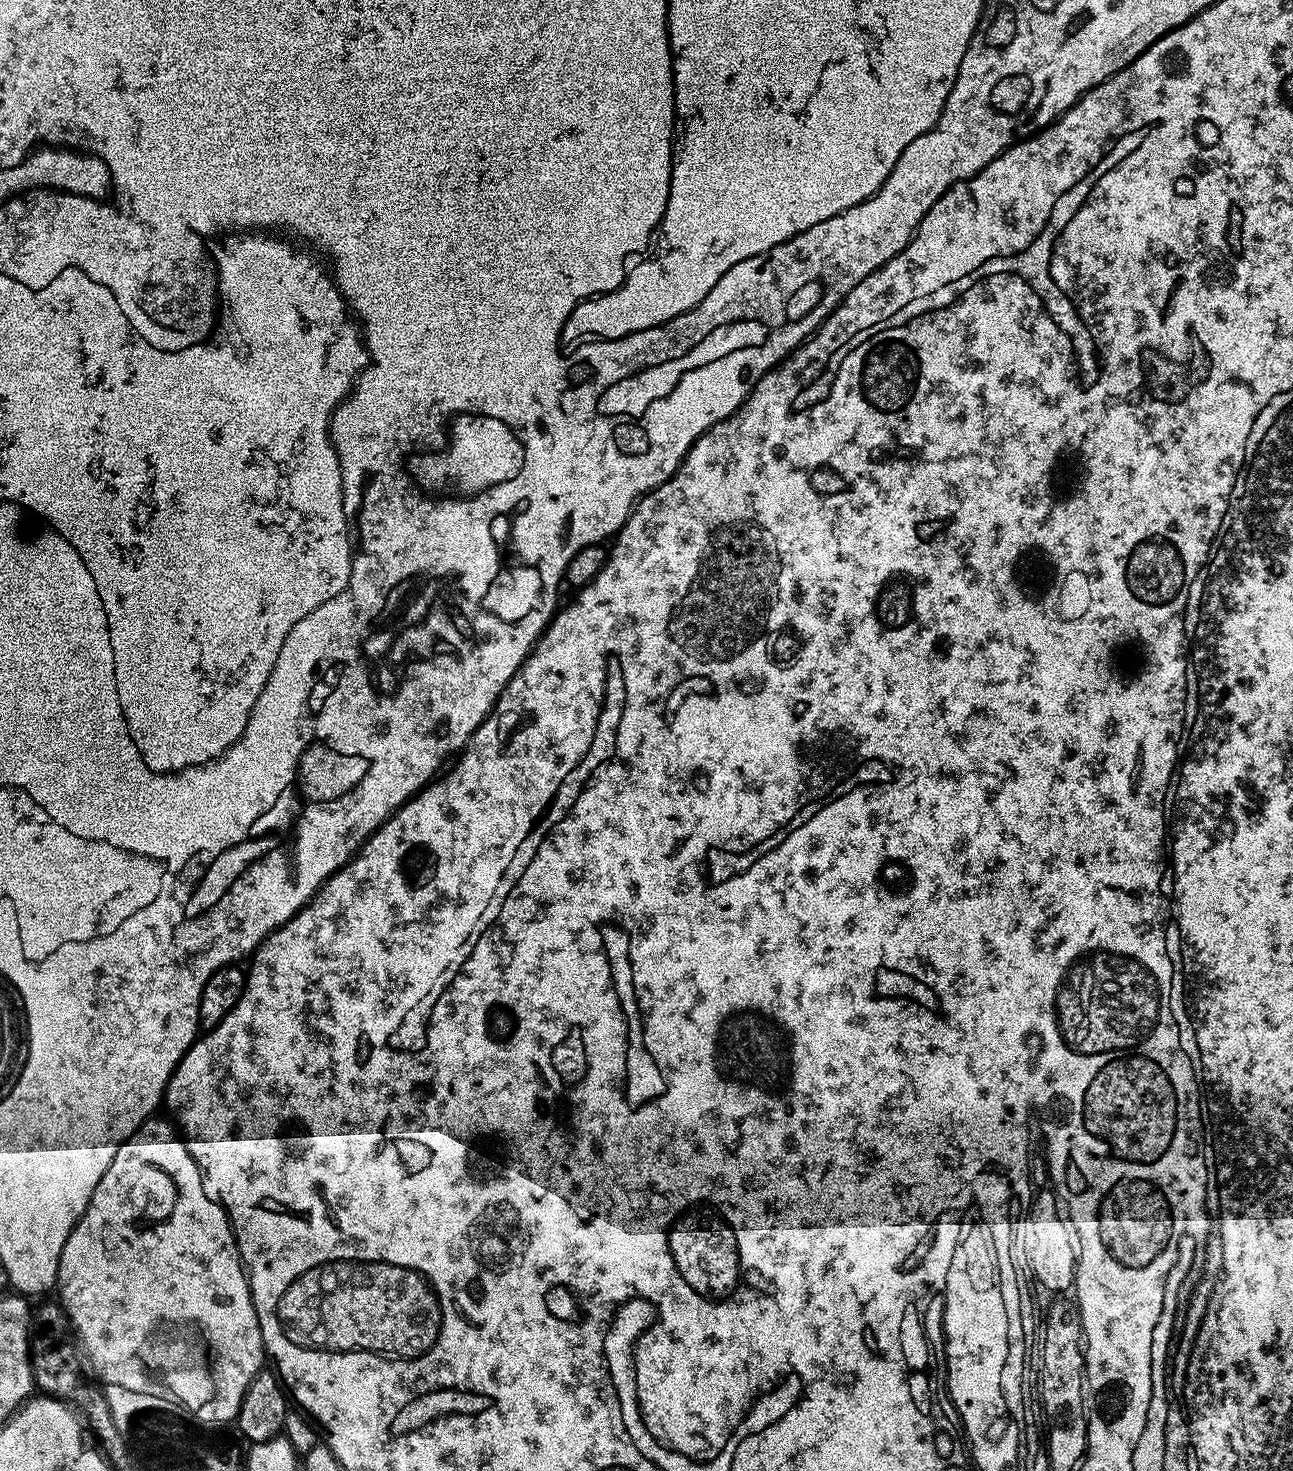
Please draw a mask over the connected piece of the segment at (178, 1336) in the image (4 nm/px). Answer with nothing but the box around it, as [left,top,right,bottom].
[56,1119,265,1425]

